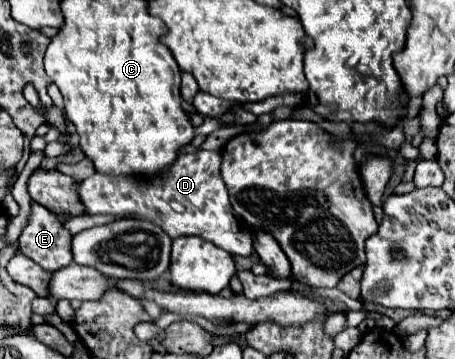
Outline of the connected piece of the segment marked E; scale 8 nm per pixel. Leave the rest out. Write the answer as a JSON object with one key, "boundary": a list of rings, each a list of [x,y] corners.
{"boundary":[[[31,203],[31,215],[19,235],[19,251],[41,265],[45,271],[57,271],[73,261],[71,233],[41,203]]]}

